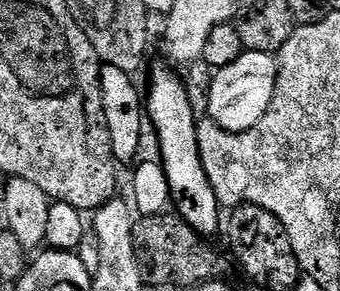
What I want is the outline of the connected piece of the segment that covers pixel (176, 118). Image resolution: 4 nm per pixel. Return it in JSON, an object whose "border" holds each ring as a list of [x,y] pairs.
{"border":[[[157,69],[153,73],[153,86],[147,89],[147,117],[153,120],[157,128],[157,137],[161,140],[160,164],[165,166],[169,180],[169,196],[176,214],[184,219],[197,233],[210,235],[219,227],[218,203],[215,191],[201,167],[201,156],[197,153],[198,118],[193,118],[193,105],[189,102],[189,93],[185,85],[172,73],[174,70]]]}

